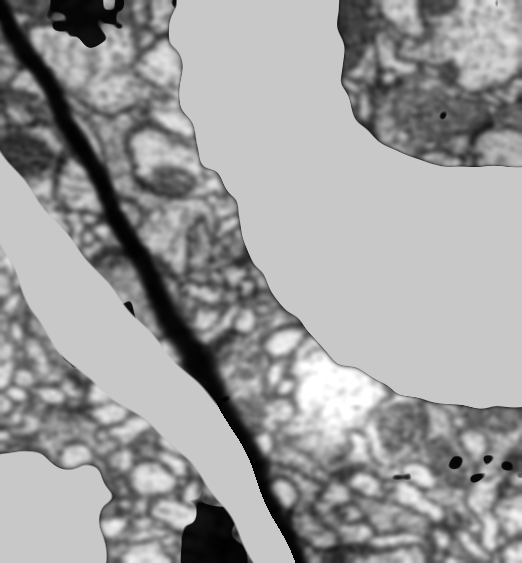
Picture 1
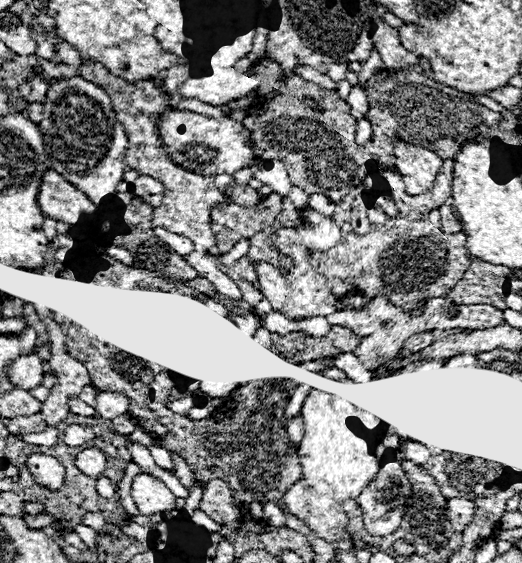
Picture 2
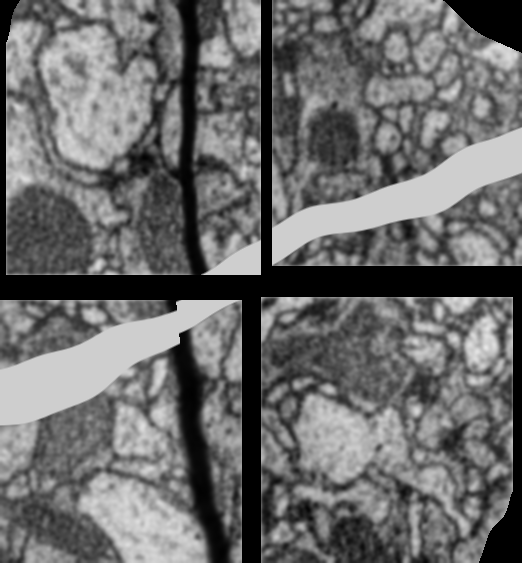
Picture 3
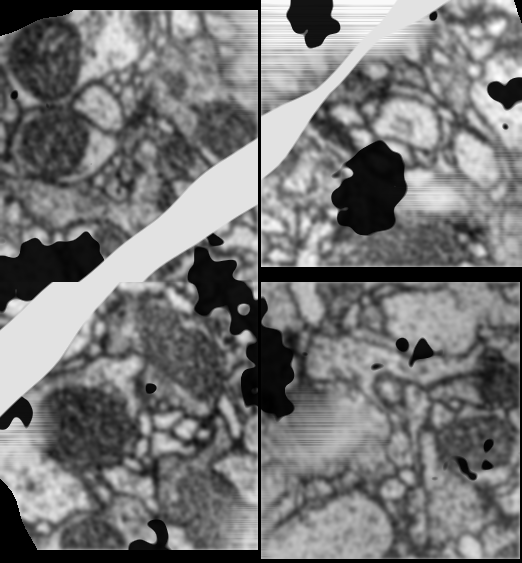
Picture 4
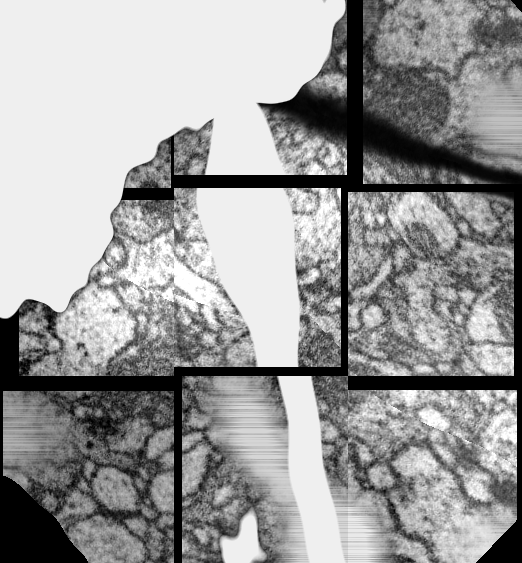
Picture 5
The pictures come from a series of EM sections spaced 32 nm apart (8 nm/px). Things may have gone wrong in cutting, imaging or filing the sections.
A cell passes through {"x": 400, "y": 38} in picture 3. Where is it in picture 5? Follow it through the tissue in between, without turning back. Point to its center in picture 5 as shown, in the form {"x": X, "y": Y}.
{"x": 381, "y": 478}

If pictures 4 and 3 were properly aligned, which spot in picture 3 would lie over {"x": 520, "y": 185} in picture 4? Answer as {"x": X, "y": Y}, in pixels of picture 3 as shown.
{"x": 496, "y": 391}

